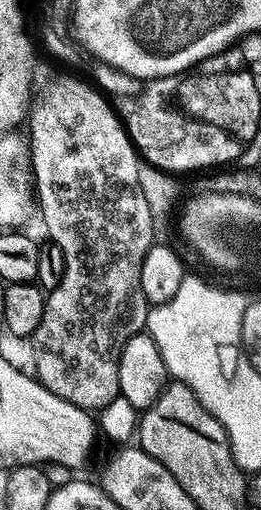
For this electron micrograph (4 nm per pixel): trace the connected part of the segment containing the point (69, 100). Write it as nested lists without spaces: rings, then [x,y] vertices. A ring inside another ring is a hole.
[[[39,68],[37,70],[36,76],[34,78],[34,84],[32,89],[32,100],[28,106],[28,126],[30,125],[30,133],[28,132],[28,140],[30,142],[30,156],[33,159],[34,163],[34,180],[36,182],[36,205],[40,210],[40,217],[42,213],[42,221],[46,224],[46,233],[51,242],[60,247],[60,251],[64,251],[64,253],[68,253],[68,255],[64,255],[64,257],[68,257],[68,259],[64,259],[64,263],[66,266],[64,267],[64,279],[60,279],[60,283],[55,289],[49,290],[45,294],[46,298],[46,306],[43,309],[43,318],[40,319],[39,326],[36,327],[34,334],[32,336],[32,342],[34,342],[34,365],[38,368],[38,373],[36,372],[37,380],[41,381],[42,386],[48,391],[52,391],[56,395],[60,395],[60,399],[64,399],[68,403],[72,403],[76,407],[80,407],[81,409],[87,411],[95,411],[94,409],[98,409],[97,411],[105,410],[106,406],[112,404],[119,397],[118,391],[118,372],[120,371],[120,351],[124,351],[124,343],[128,343],[128,339],[132,339],[132,335],[136,335],[137,333],[143,332],[146,327],[146,315],[148,312],[148,302],[146,296],[144,295],[144,287],[140,285],[140,267],[144,267],[144,255],[148,255],[148,251],[150,250],[150,246],[155,244],[155,237],[153,235],[153,227],[152,227],[152,214],[148,207],[148,202],[144,199],[144,194],[140,189],[140,181],[137,178],[138,166],[140,164],[140,156],[137,149],[135,149],[133,142],[131,141],[129,135],[126,133],[126,128],[122,123],[119,114],[116,112],[115,106],[110,106],[109,100],[89,80],[81,81],[78,77],[73,77],[70,73],[61,73],[58,69],[42,69]],[[86,179],[100,179],[100,187],[82,187],[82,185],[86,185],[86,183],[82,183],[82,181],[86,181]]]

